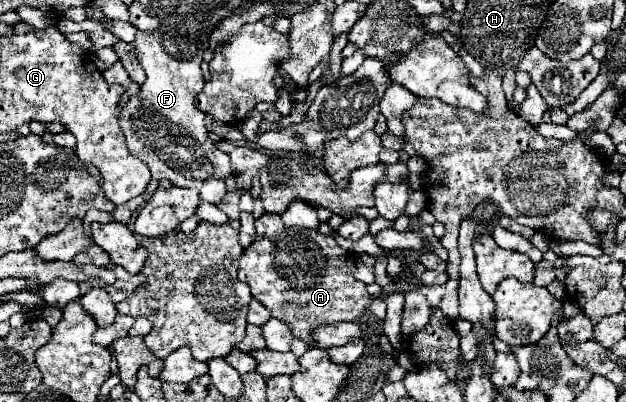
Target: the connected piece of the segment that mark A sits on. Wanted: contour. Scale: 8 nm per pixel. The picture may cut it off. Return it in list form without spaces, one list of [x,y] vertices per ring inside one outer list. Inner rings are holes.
[[[265,212],[255,220],[255,228],[257,238],[239,260],[239,280],[251,288],[251,296],[261,302],[271,316],[289,326],[293,338],[313,346],[311,332],[317,326],[337,320],[353,322],[365,316],[373,298],[367,292],[367,284],[355,278],[355,254],[341,250],[331,236],[323,236],[317,230],[287,228],[279,214]]]

